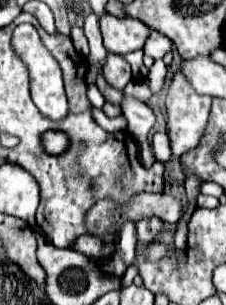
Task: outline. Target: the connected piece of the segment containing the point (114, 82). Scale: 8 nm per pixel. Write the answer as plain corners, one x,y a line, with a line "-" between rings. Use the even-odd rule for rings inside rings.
108,55
108,61
104,63
104,79
114,87
114,89
124,89
128,85
128,81
132,79
132,71
130,65
126,63
124,57
120,55

